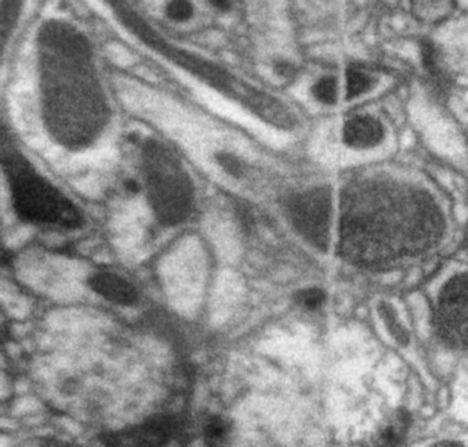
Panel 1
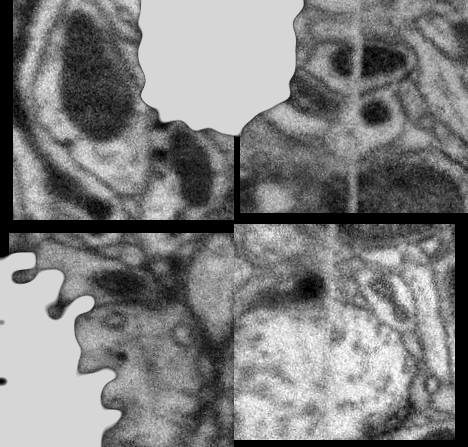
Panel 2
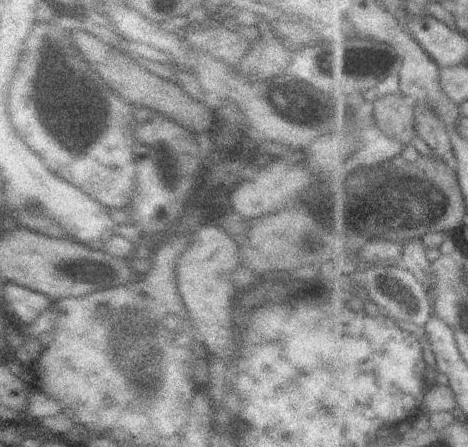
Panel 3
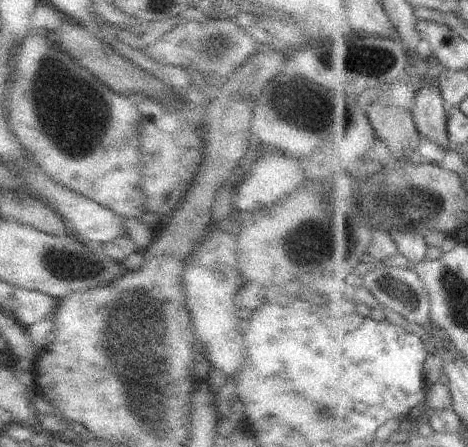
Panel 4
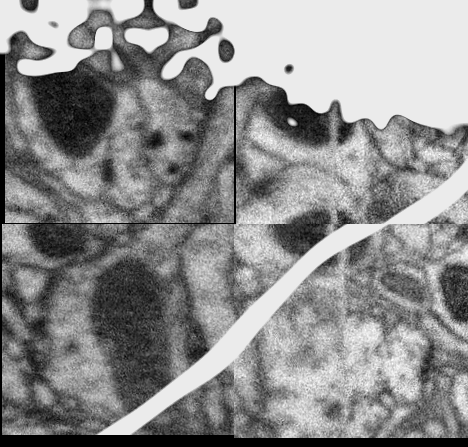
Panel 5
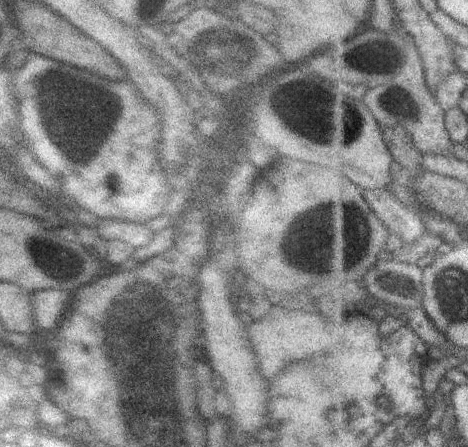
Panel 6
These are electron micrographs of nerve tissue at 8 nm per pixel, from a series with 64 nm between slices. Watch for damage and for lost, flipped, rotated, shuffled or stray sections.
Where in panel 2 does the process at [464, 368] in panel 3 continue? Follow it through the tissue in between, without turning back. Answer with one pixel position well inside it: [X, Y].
[434, 343]

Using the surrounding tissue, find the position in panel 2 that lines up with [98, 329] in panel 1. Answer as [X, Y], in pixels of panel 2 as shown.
[121, 331]

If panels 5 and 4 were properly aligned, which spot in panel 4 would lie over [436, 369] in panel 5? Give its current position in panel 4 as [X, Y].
[435, 375]

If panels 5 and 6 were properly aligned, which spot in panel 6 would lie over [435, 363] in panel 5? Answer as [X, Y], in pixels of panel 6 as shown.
[433, 369]

